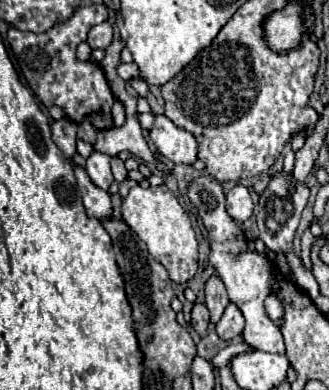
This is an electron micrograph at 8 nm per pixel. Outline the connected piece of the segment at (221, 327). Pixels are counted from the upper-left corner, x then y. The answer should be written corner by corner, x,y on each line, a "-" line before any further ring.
228,304
222,320
216,324
216,332
224,340
234,340
242,334
244,330
244,316
240,316
240,310
236,304

